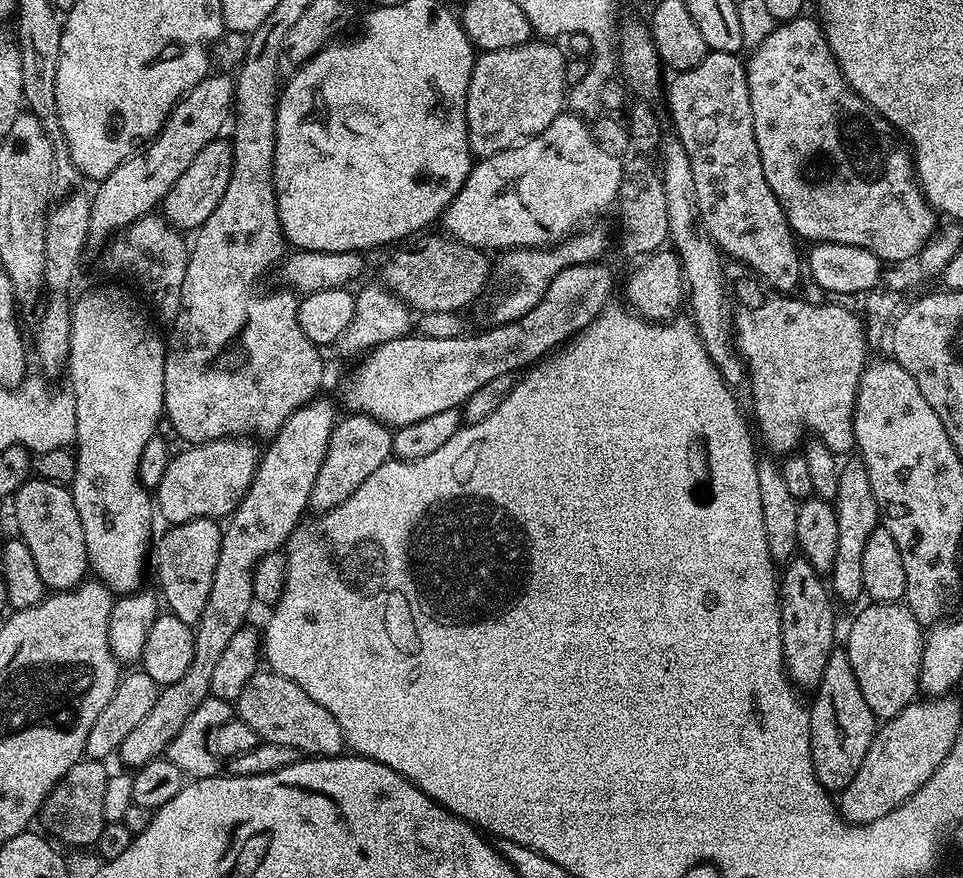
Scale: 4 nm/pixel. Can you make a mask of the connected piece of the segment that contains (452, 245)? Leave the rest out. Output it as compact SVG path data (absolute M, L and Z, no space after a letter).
M447 234L439 235L429 240L417 239L416 248L397 247L397 252L384 264L384 287L417 313L452 312L474 303L480 295L480 299L485 295L494 271L481 249L471 248Z

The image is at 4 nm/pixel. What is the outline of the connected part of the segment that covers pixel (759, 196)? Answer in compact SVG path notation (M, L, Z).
M709 51L708 56L706 58L702 58L702 62L698 62L698 66L694 66L694 70L686 70L685 72L675 73L671 78L672 81L667 81L666 84L666 96L668 92L668 112L672 115L672 124L676 127L676 132L674 132L675 139L680 140L682 142L682 146L686 150L686 154L690 158L690 170L694 170L694 191L698 194L698 210L700 211L700 222L703 224L704 228L710 234L710 238L715 242L717 248L720 249L721 253L725 257L728 256L732 260L737 260L740 264L745 264L745 269L751 270L759 279L763 280L764 283L770 285L771 288L776 289L777 292L783 292L785 294L795 293L797 290L796 287L800 284L800 272L802 276L802 252L799 252L796 249L796 244L798 245L797 237L794 235L792 231L792 227L788 225L788 219L786 218L786 214L782 210L782 206L778 202L778 198L774 198L774 190L770 190L770 182L766 182L766 174L762 174L762 158L758 154L758 142L754 138L754 118L752 117L752 111L750 110L750 90L748 89L748 70L743 59L739 60L741 57L734 52L714 52Z

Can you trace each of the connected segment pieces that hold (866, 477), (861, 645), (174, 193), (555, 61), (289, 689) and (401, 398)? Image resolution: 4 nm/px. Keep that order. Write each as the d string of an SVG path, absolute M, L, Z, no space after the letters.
M855 463L844 464L839 469L838 492L834 501L838 518L838 554L830 573L830 592L837 601L856 600L864 596L862 553L866 550L866 538L870 538L870 534L874 534L880 524L880 511L876 505L874 490L870 490L870 474L866 474L863 463Z
M903 603L867 605L857 616L851 617L850 638L846 643L846 651L850 658L850 666L854 666L854 678L858 678L858 686L862 689L862 698L866 698L866 706L876 716L877 721L893 720L907 704L913 703L920 692L920 656L924 653L924 636L922 625L914 618L914 614Z
M227 139L211 140L202 150L198 150L198 158L186 166L182 178L174 182L170 194L166 194L162 205L162 215L173 228L184 234L195 233L214 214L218 202L222 202L222 194L226 194L226 186L232 173L232 145Z
M539 38L522 46L510 46L506 50L490 50L477 55L470 86L466 94L466 122L468 123L468 149L473 157L493 156L507 148L524 143L532 136L542 134L554 118L566 108L566 85L564 83L565 53L552 44L543 44Z
M258 670L242 694L234 702L239 719L254 730L263 742L278 742L278 746L294 746L301 754L309 757L339 756L345 751L344 732L334 722L334 714L326 710L326 706L318 706L302 686L290 682L290 678L282 678L282 674L271 670Z
M597 262L594 264L575 264L569 268L562 269L554 282L550 282L550 290L546 290L546 294L542 294L542 302L538 302L538 306L534 306L534 310L530 310L526 314L522 314L522 318L518 318L509 324L493 324L485 327L485 332L480 332L477 336L416 336L417 334L409 334L398 339L391 339L390 342L382 343L365 357L366 362L362 363L342 384L342 400L346 404L347 411L373 417L383 422L391 428L401 428L402 426L410 426L414 422L419 422L422 418L430 418L430 414L442 414L442 410L450 410L451 408L460 408L465 404L468 398L480 386L486 382L493 381L498 374L506 374L507 372L519 373L521 370L527 370L537 363L541 358L549 355L553 350L559 349L561 345L572 339L577 332L582 331L586 326L590 326L590 322L594 322L594 318L602 311L603 308L609 307L612 296L612 272L607 268L607 263Z

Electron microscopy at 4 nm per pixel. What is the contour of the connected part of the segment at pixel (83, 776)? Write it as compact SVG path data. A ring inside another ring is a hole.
M82 758L50 790L42 809L43 831L53 841L72 848L91 849L97 842L106 823L102 805L106 794L106 782L110 775L109 765L102 760Z

